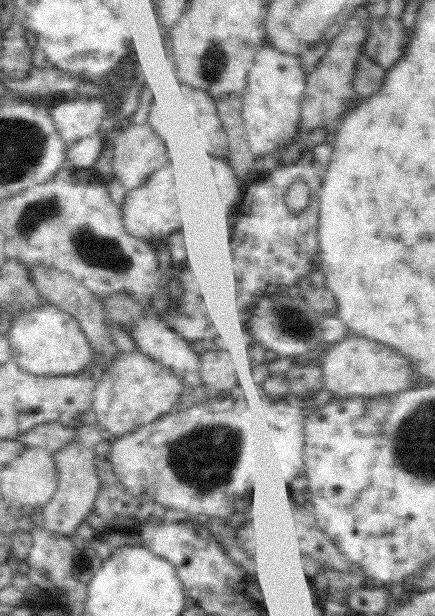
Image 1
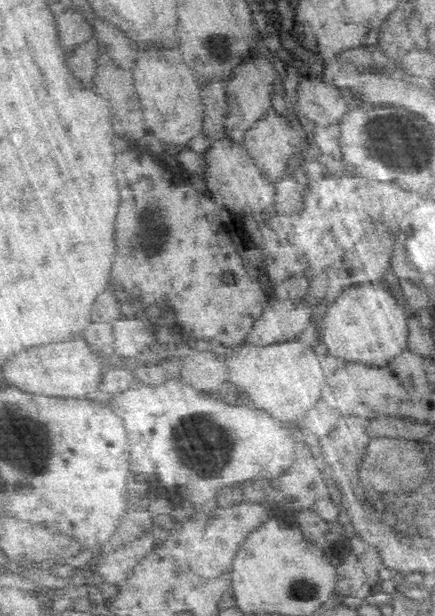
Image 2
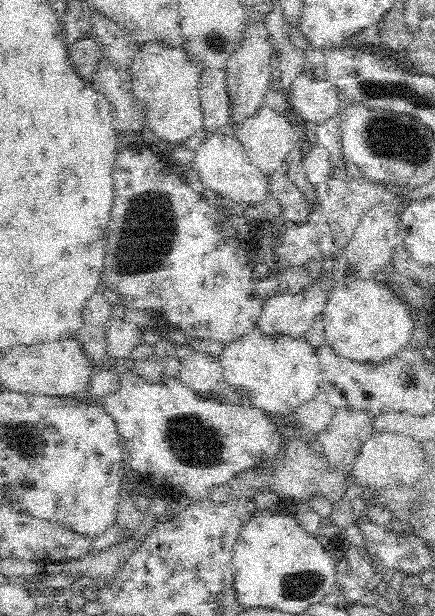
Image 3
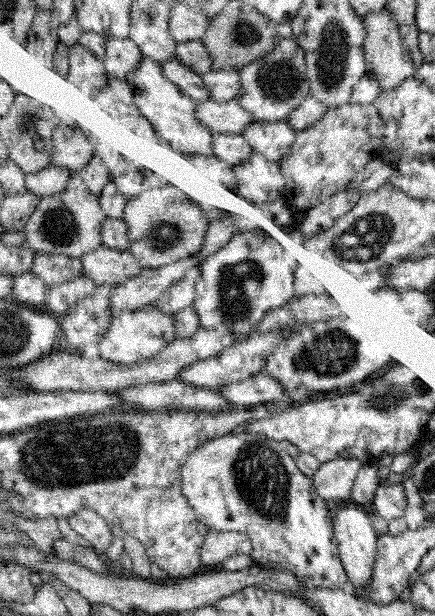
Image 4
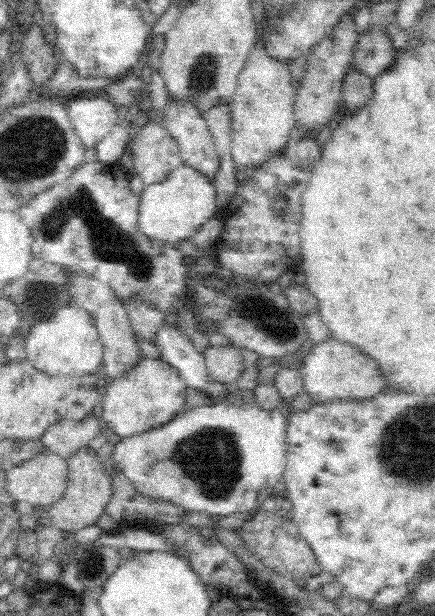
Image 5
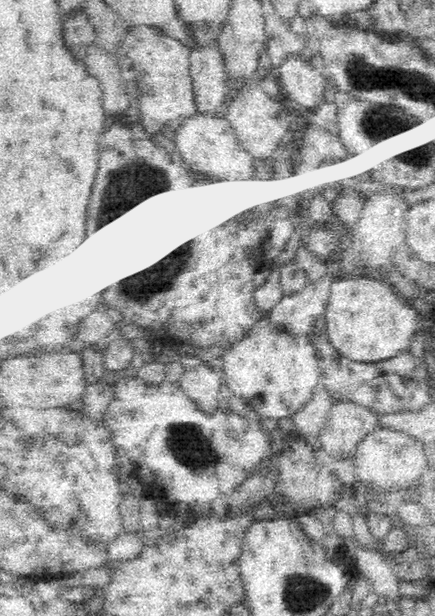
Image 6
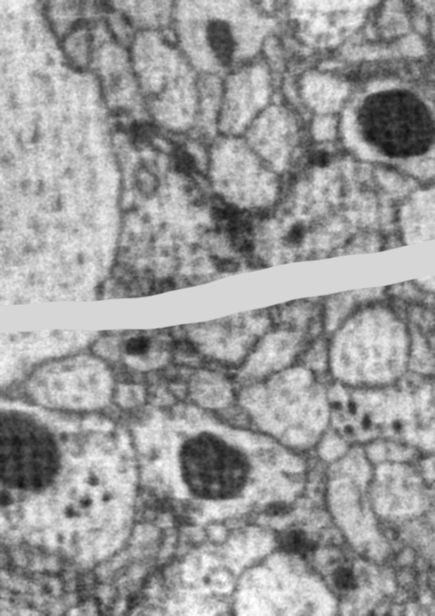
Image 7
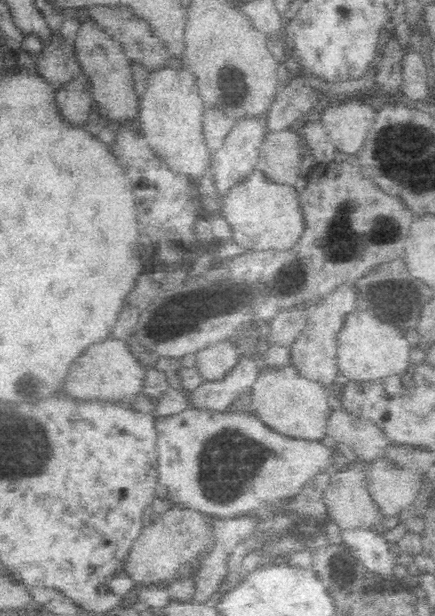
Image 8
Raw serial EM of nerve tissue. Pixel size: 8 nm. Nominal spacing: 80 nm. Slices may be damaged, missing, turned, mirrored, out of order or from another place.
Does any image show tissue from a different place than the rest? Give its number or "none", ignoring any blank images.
4

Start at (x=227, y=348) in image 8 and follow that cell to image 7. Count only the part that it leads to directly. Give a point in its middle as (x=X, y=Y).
(x=211, y=390)

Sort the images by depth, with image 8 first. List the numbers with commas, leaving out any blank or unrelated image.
8, 5, 1, 7, 2, 3, 6

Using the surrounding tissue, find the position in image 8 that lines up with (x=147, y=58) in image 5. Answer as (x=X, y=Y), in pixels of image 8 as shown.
(x=287, y=58)

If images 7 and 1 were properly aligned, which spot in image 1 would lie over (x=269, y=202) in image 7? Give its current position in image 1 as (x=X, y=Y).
(x=141, y=219)

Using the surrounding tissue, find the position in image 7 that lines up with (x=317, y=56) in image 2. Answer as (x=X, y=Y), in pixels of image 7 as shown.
(x=314, y=42)

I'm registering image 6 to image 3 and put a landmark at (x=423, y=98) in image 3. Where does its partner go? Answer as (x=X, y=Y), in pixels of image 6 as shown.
(x=418, y=89)

